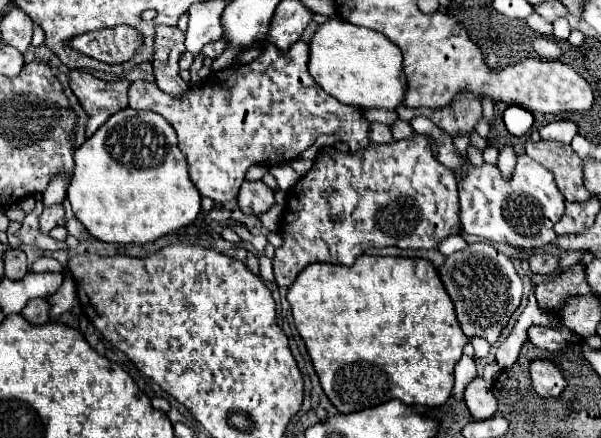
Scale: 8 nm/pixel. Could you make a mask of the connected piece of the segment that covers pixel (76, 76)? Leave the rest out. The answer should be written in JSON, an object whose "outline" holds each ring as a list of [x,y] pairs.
{"outline":[[[85,70],[69,72],[69,86],[89,114],[87,136],[91,136],[99,126],[103,126],[107,118],[128,106],[130,85],[125,79],[111,82],[97,80]]]}

